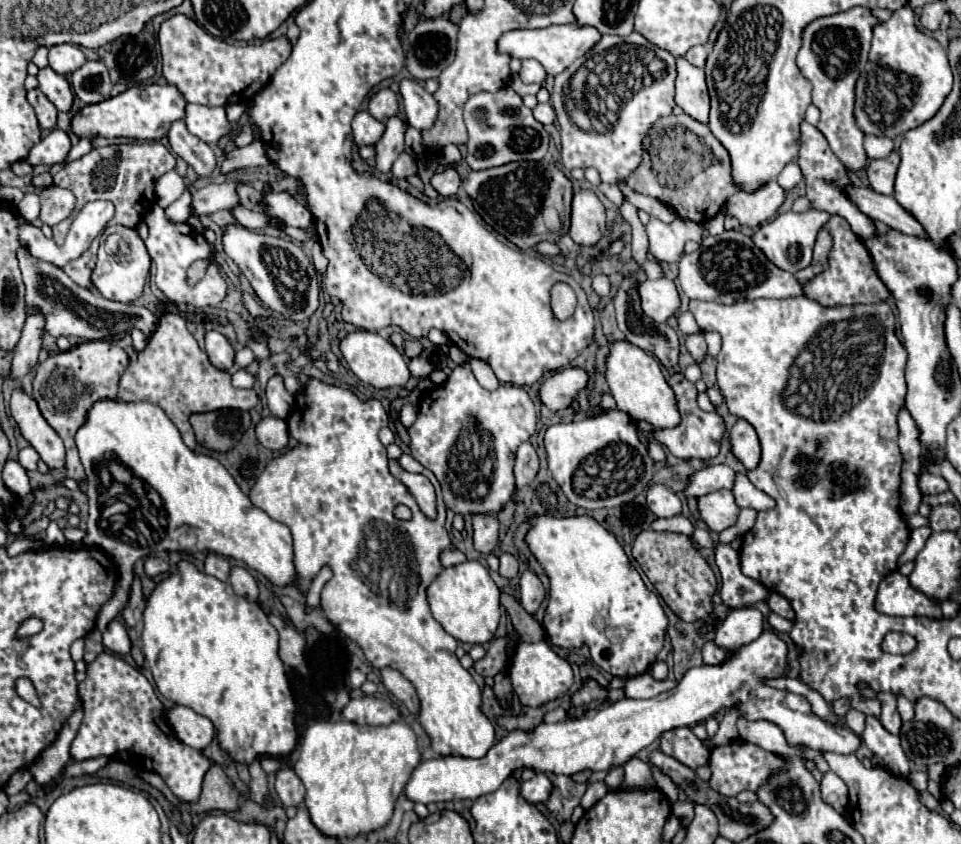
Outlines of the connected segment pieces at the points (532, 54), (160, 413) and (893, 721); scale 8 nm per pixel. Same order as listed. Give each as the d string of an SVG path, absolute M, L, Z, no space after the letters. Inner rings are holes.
M549 25L545 29L517 29L503 33L497 41L497 53L505 53L515 59L537 59L547 73L557 75L565 71L577 57L585 55L597 41L601 33L593 27L577 27L577 25Z
M101 399L91 407L89 419L77 431L75 439L87 473L89 497L87 537L83 543L105 551L119 569L117 589L97 617L99 631L123 613L129 603L135 561L159 555L161 551L179 551L181 537L185 535L195 537L195 543L189 543L189 547L183 545L183 551L187 553L213 551L243 561L249 569L265 575L273 585L287 587L297 583L289 527L273 521L259 507L253 507L249 497L217 459L191 451L161 407L153 403ZM101 457L117 457L117 461L101 461ZM119 461L125 461L125 465ZM129 469L133 469L137 477L145 477L149 485L133 477ZM125 493L129 495L129 501L117 497Z
M863 687L863 693L867 697L877 697L881 701L881 715L879 715L879 721L883 723L883 727L893 733L893 735L899 735L899 729L901 729L901 717L899 717L899 711L897 711L897 695L895 693L873 693L871 689L865 689Z

